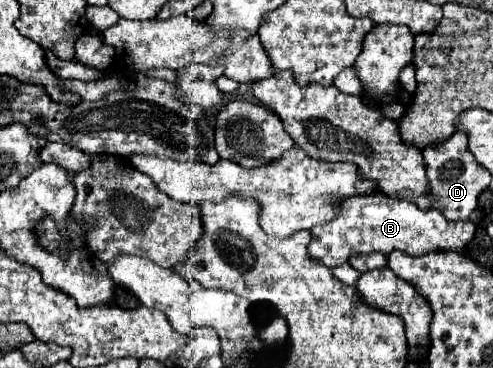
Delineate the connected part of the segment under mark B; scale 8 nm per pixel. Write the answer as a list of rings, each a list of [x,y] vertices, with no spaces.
[[[384,193],[356,195],[356,199],[344,199],[340,203],[340,215],[332,223],[318,225],[312,229],[312,241],[308,251],[314,259],[320,259],[326,267],[346,263],[350,255],[360,253],[384,253],[390,255],[394,249],[408,255],[424,255],[430,251],[456,251],[466,253],[466,245],[474,237],[476,225],[470,221],[448,221],[440,211],[418,209],[416,203],[404,199],[392,199]]]

